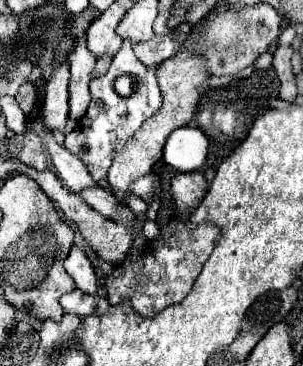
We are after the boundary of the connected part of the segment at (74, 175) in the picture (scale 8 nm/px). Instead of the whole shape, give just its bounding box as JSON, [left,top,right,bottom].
[43,127,95,193]

